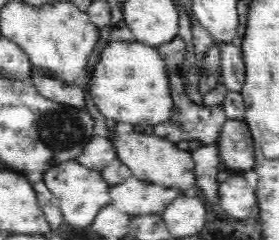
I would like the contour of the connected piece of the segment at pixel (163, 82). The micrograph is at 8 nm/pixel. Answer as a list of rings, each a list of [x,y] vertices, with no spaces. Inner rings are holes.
[[[109,42],[100,55],[100,59],[90,74],[89,93],[94,104],[105,118],[118,123],[140,125],[144,135],[153,136],[154,129],[168,123],[174,113],[173,97],[171,96],[171,74],[168,71],[164,54],[157,46],[135,42]]]

